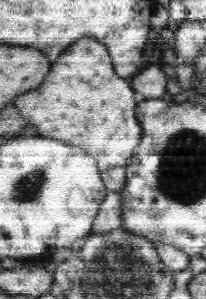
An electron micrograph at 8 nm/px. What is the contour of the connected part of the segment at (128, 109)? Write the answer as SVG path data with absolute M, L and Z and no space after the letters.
M94 38L74 42L52 64L46 80L36 88L16 98L16 108L36 126L40 136L54 136L64 144L90 144L90 156L104 172L114 166L126 166L140 144L142 130L134 116L136 100L130 80L116 76L106 46Z

